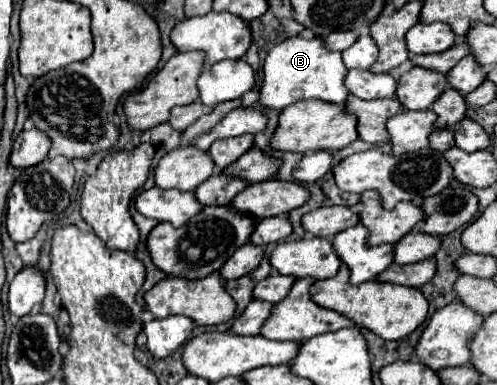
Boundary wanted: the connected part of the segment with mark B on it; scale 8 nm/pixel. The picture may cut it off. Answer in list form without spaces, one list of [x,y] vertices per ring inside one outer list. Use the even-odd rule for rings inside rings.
[[[293,36],[289,40],[283,40],[267,54],[263,72],[265,72],[265,76],[263,76],[259,102],[265,108],[283,110],[289,104],[293,104],[297,100],[307,100],[307,98],[319,98],[325,102],[343,104],[349,96],[349,90],[345,88],[347,68],[343,64],[341,52],[325,48],[323,36],[321,38],[315,36],[311,40]]]

